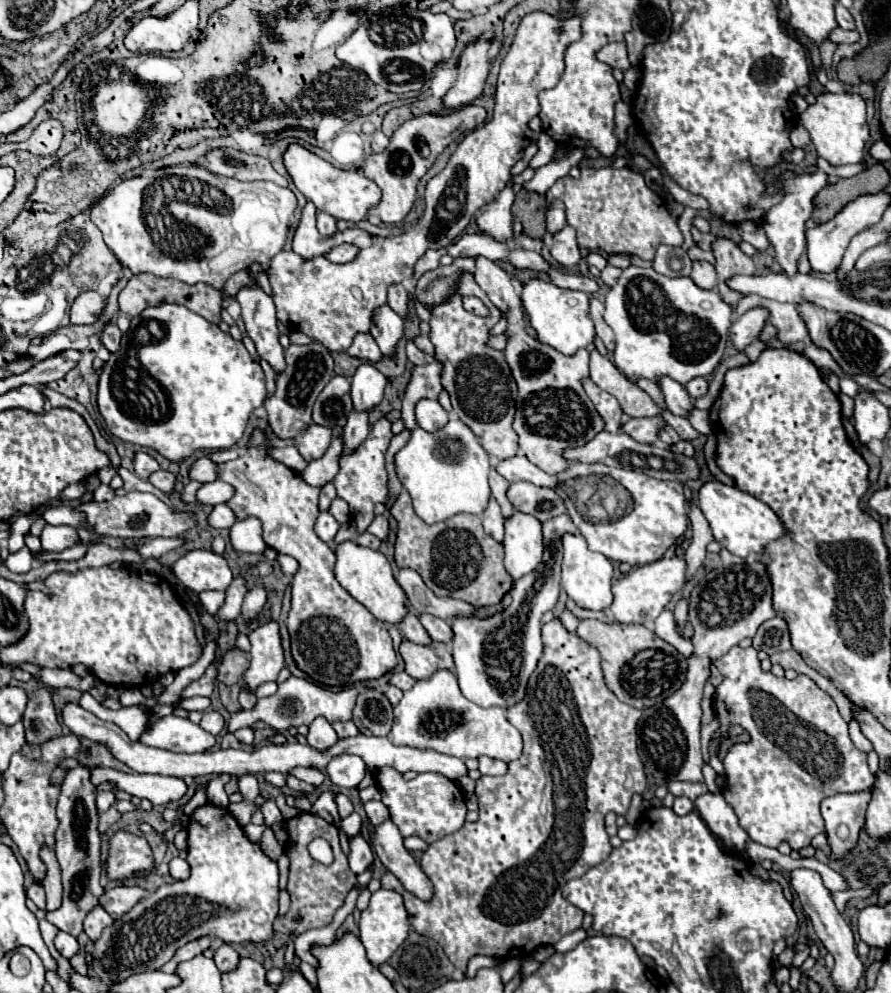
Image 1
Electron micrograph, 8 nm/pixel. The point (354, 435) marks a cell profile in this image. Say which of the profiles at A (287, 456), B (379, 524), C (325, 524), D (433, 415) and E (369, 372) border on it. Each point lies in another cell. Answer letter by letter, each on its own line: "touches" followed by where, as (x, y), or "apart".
A: apart
B: apart
C: apart
D: apart
E: touches (360, 411)

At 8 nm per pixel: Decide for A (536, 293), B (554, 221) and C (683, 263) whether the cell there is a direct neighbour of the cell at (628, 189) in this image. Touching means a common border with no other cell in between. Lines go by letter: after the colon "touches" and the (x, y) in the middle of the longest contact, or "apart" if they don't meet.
A: apart
B: touches (562, 207)
C: touches (664, 244)

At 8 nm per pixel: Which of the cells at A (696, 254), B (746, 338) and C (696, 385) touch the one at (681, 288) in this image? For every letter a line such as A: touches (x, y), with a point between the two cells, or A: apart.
A: apart
B: touches (729, 329)
C: touches (694, 378)

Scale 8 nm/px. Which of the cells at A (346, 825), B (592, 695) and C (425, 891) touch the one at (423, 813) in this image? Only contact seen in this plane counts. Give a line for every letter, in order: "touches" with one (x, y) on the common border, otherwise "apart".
A: apart
B: touches (448, 834)
C: touches (397, 826)

